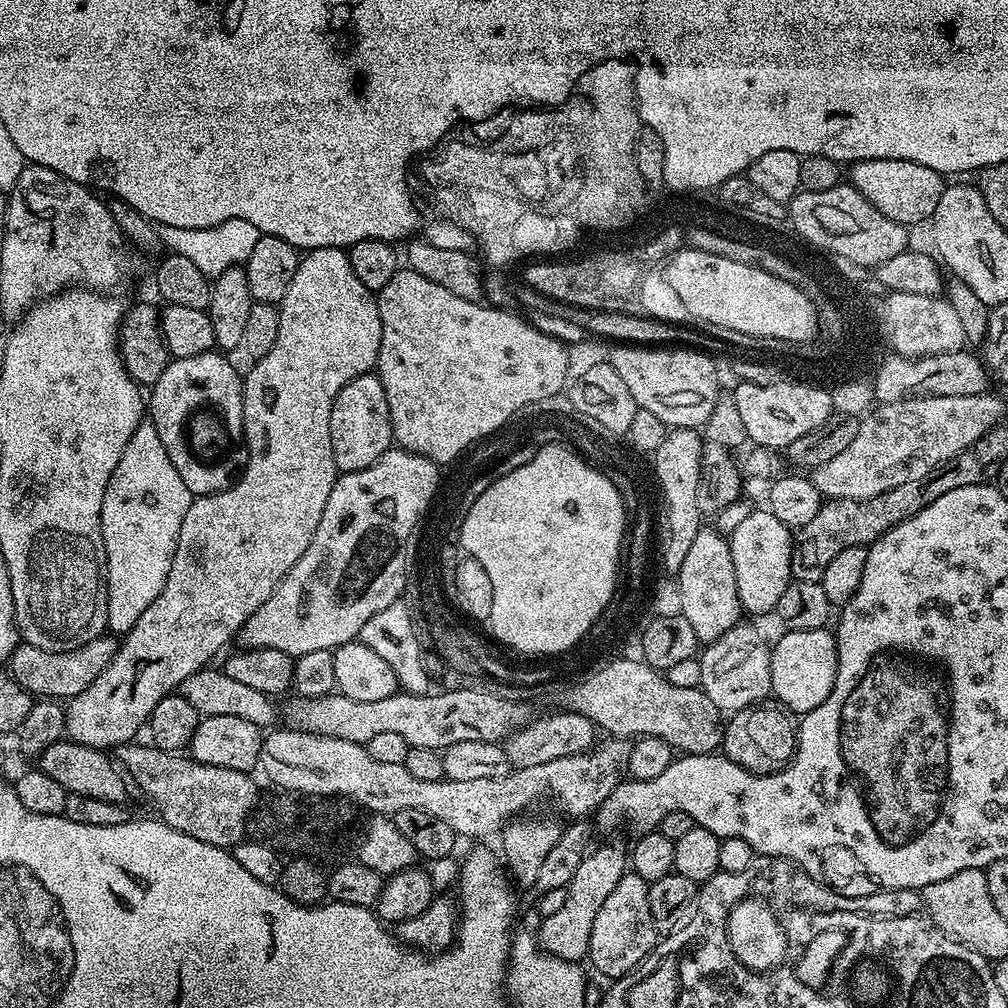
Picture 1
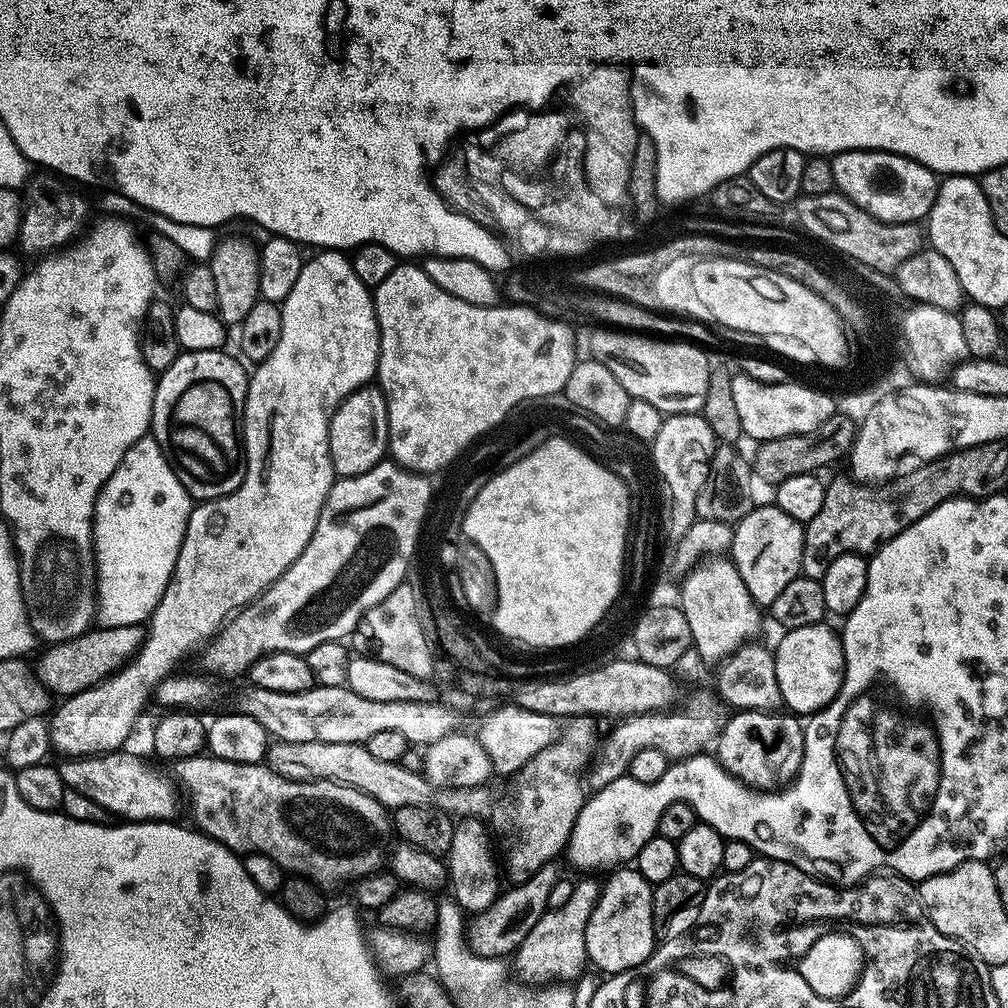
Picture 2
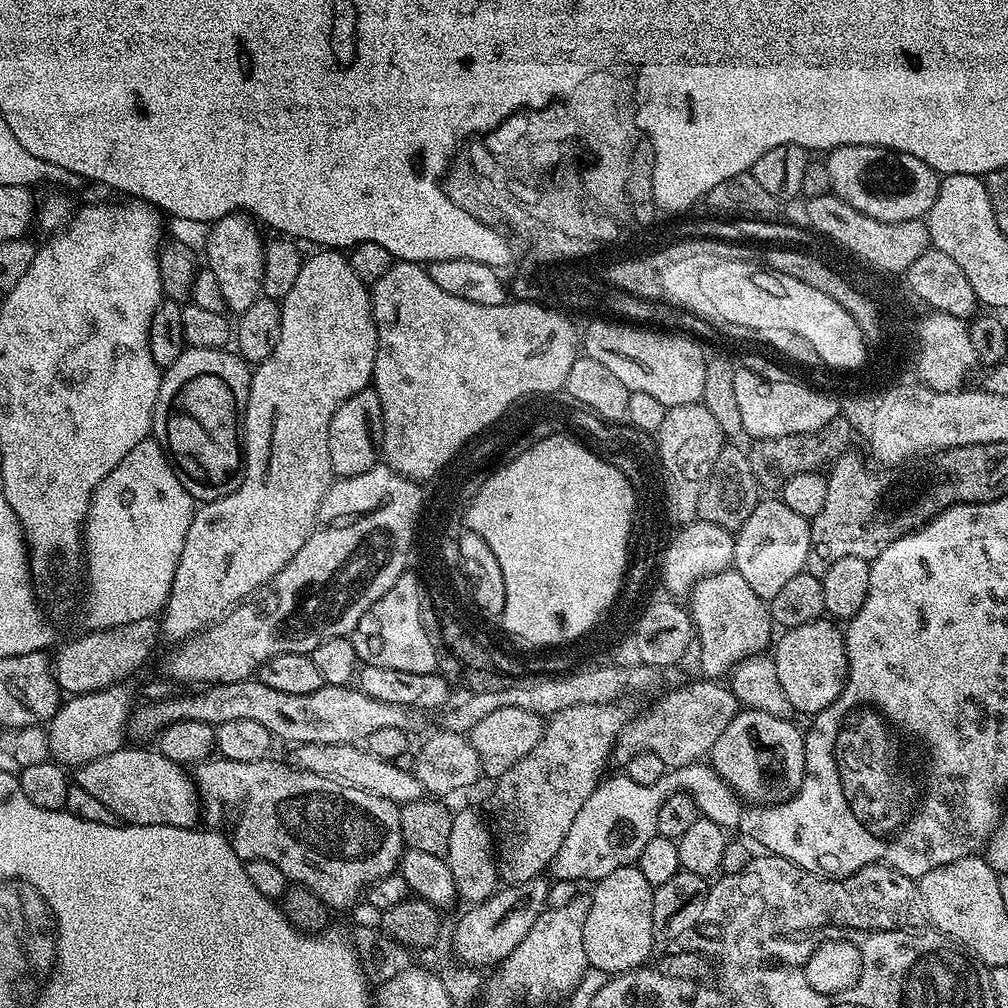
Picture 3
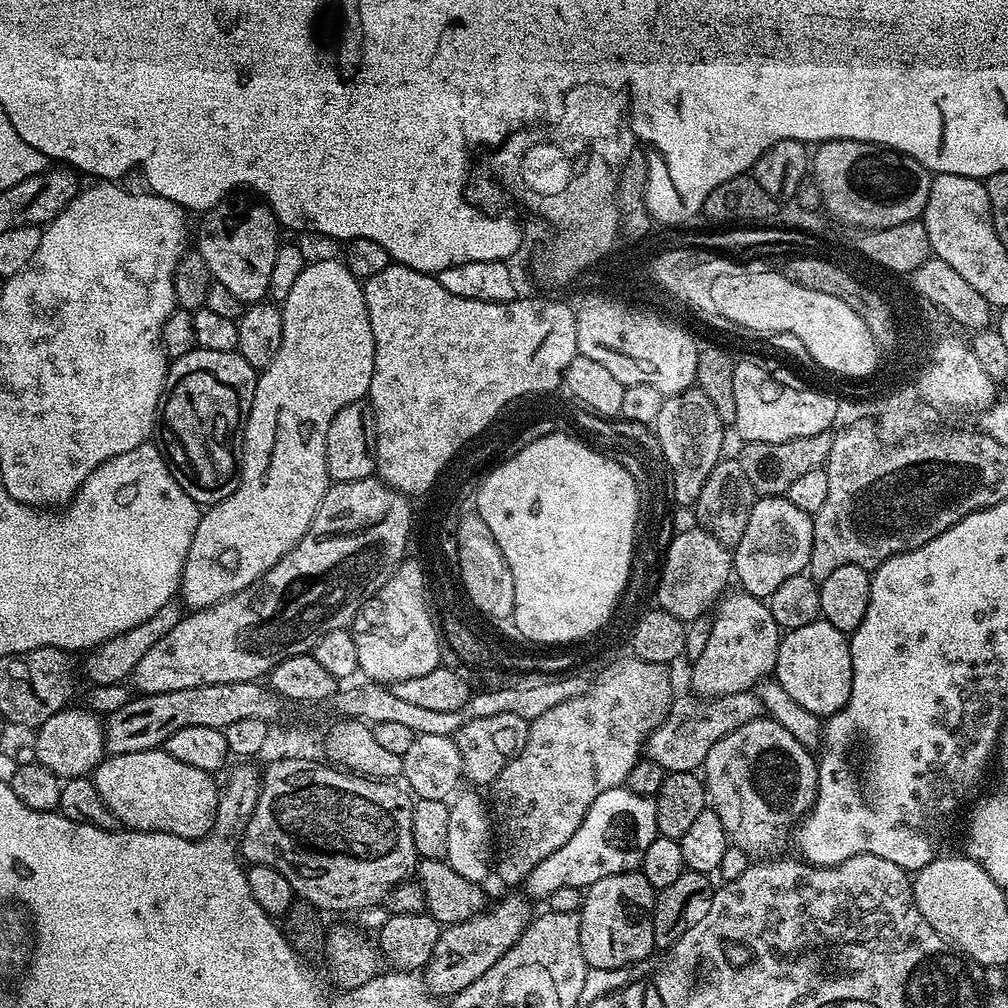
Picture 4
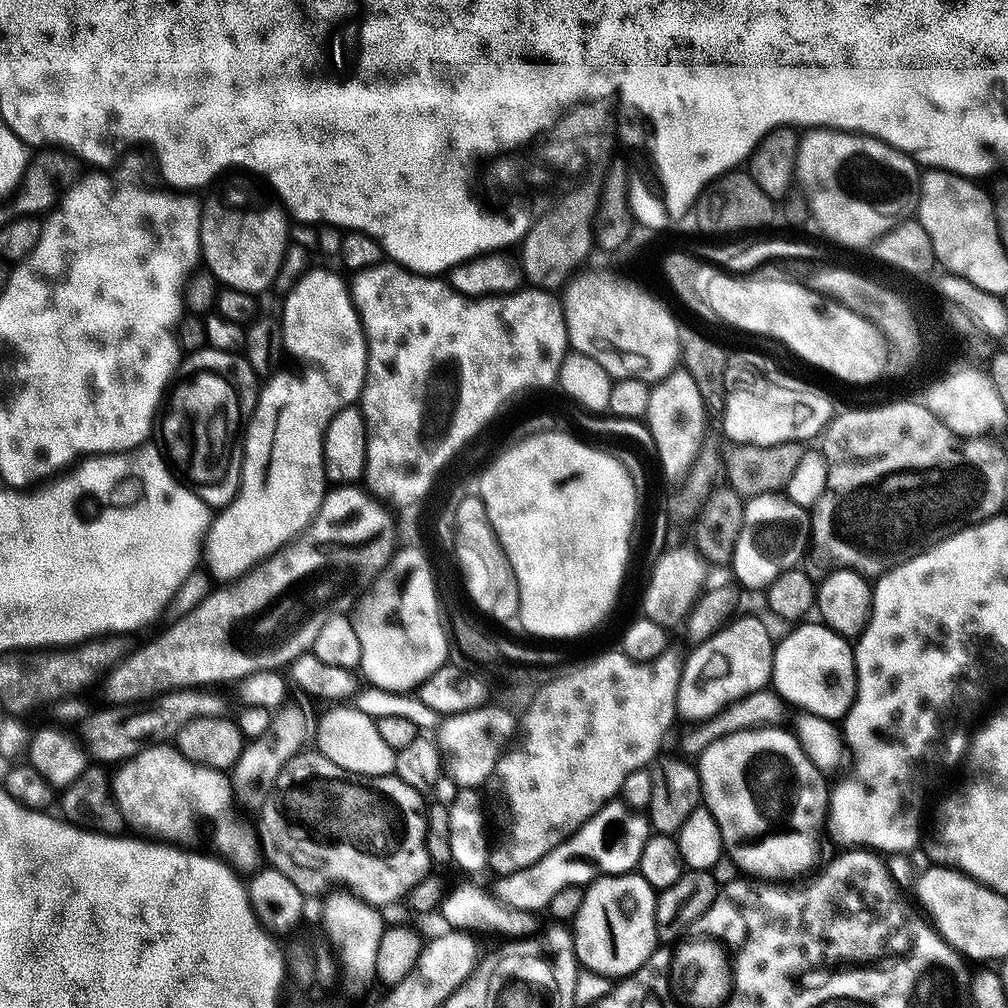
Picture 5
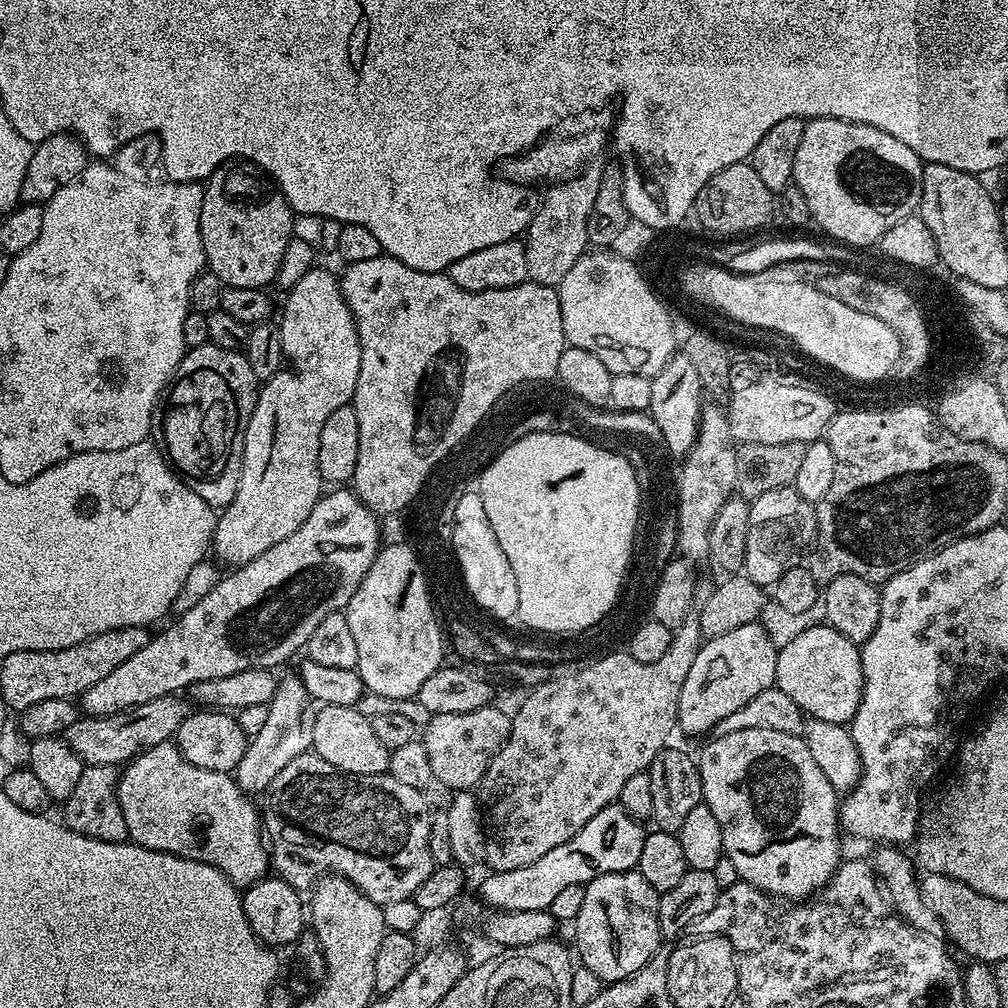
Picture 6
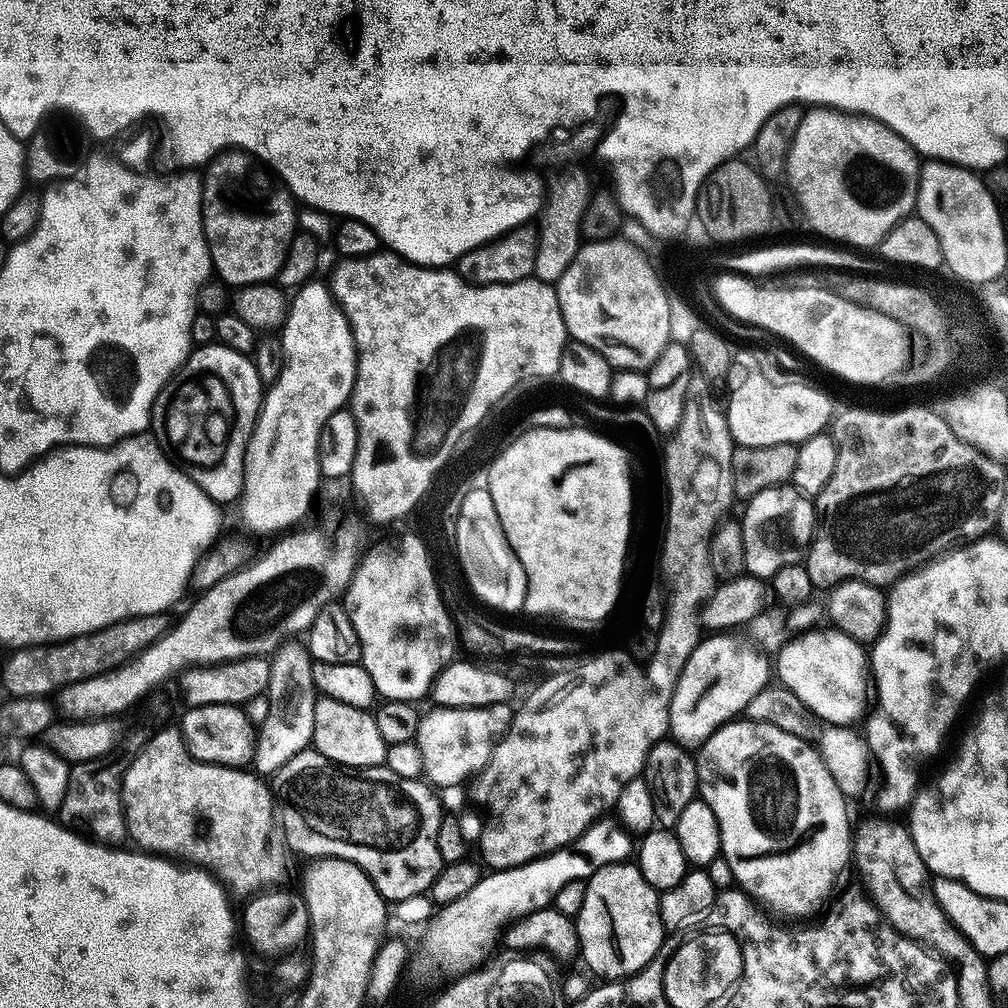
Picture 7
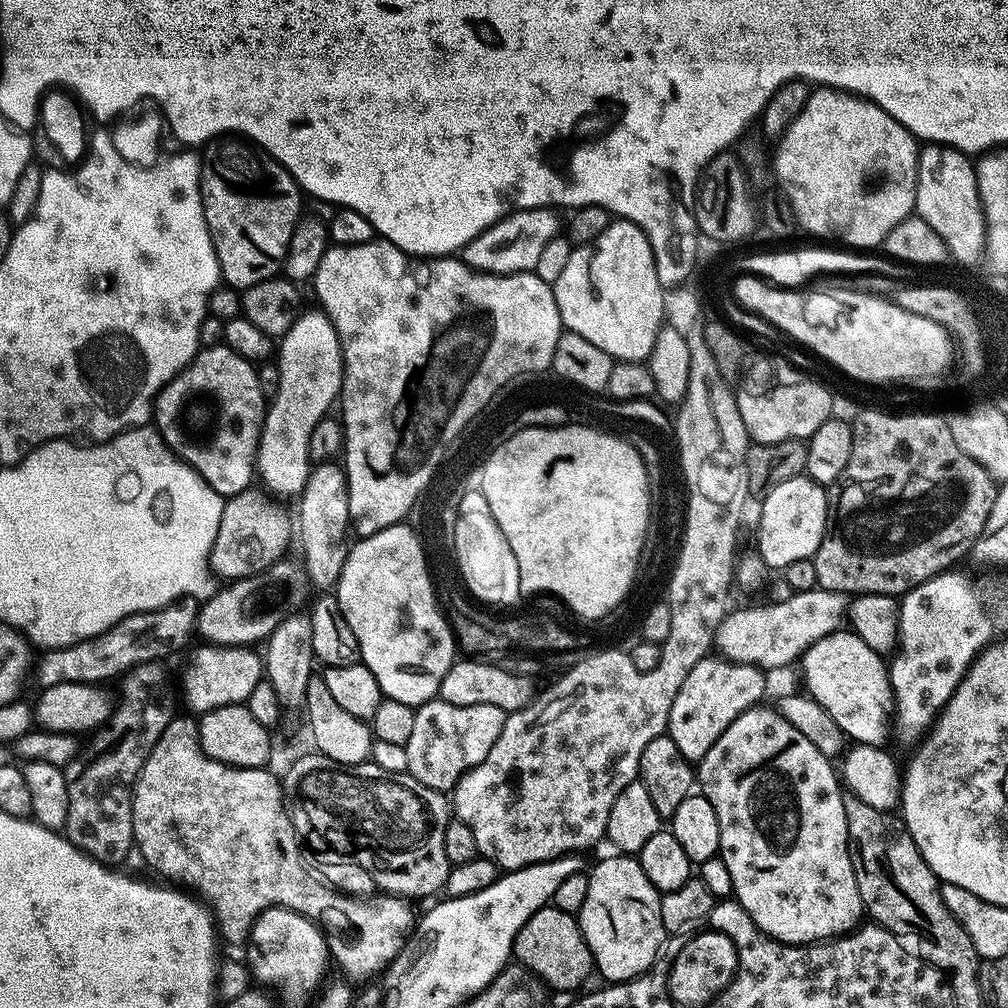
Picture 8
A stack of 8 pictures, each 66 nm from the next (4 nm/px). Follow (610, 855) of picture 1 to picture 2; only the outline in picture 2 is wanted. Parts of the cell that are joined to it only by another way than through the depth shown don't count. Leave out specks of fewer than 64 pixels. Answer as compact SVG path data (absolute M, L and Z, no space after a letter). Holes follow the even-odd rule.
M576 880L572 886L570 894L570 902L566 902L566 906L558 906L557 908L549 908L547 912L542 914L542 918L538 918L538 922L534 922L534 930L530 930L530 934L526 934L524 941L520 943L520 947L516 950L514 956L518 958L518 964L523 974L528 978L536 978L532 976L548 976L544 978L553 978L558 982L570 982L585 971L584 964L589 963L588 951L586 950L586 922L590 922L590 914L594 914L594 906L600 897L601 881L596 880Z

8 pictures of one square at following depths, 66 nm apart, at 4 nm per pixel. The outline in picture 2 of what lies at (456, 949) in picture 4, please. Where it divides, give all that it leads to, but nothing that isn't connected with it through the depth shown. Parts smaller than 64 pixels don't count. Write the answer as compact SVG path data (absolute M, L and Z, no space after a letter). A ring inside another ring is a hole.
M553 862L542 866L542 870L535 872L524 884L509 887L509 892L508 889L501 891L492 902L493 905L486 912L481 911L481 916L473 924L471 921L467 929L471 949L480 956L489 957L507 957L515 953L526 934L534 930L534 922L538 922L538 918L542 918L542 914L549 909L550 890L554 890L554 886L562 878L558 865L559 863Z

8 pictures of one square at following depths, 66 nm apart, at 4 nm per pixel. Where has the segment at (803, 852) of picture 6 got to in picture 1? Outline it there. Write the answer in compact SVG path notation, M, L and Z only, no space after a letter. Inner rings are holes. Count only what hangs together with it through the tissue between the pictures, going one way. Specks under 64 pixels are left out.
M768 706L743 708L741 712L735 713L729 719L732 720L729 724L727 721L722 732L723 755L748 772L755 772L757 776L769 776L771 772L783 772L784 767L796 754L798 739L797 721L783 707L764 707Z

